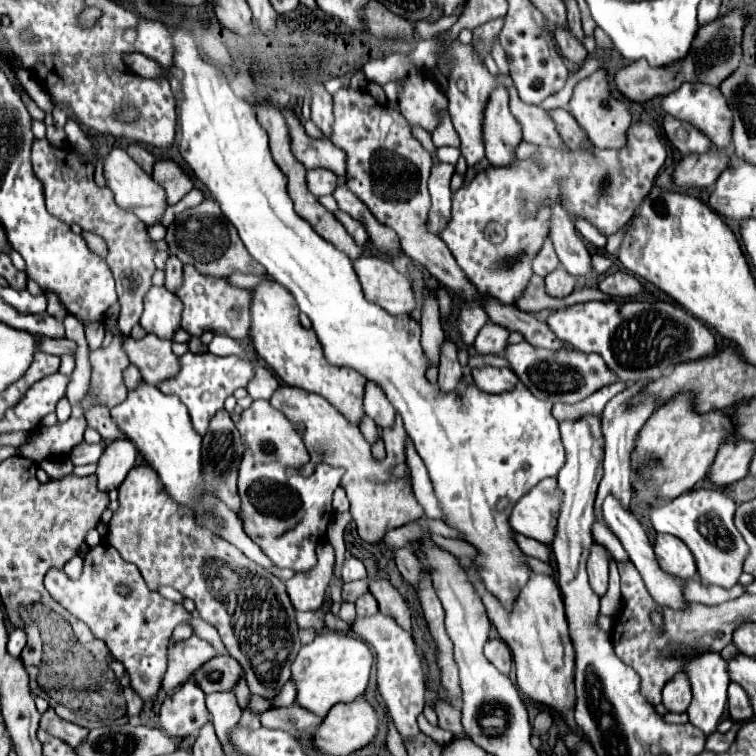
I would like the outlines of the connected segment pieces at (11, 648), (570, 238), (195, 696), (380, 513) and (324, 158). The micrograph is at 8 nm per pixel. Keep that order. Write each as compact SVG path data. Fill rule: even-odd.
M16 628L16 630L10 634L10 640L8 640L8 652L10 652L12 656L20 656L24 644L26 644L26 634Z
M554 208L550 238L554 242L560 264L566 268L568 274L576 278L586 278L594 270L592 256L582 242L582 236L576 232L574 222L566 216L566 212L562 212L562 208Z
M192 678L168 696L160 708L160 724L166 734L174 738L192 736L210 720L212 716L204 704L204 692Z
M280 386L274 392L274 396L270 398L270 404L276 410L280 410L294 426L304 426L302 440L304 440L306 450L314 464L326 462L332 466L342 466L346 470L340 484L350 500L350 514L352 514L352 520L356 522L356 530L362 540L382 542L382 538L388 530L400 528L408 522L418 522L424 516L424 510L414 496L410 480L398 478L392 474L392 468L398 462L404 462L406 430L402 426L402 418L399 414L395 416L394 428L390 428L390 432L384 432L386 458L376 460L370 452L370 444L366 442L366 438L362 436L358 426L350 424L322 396L306 392L302 388Z
M286 108L286 122L290 124L290 136L294 138L294 156L310 168L328 168L338 178L346 176L346 152L336 148L328 138L312 140L306 136L298 116Z

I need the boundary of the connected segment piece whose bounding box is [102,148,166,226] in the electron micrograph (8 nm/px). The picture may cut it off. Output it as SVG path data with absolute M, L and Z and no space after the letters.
M112 148L102 158L104 158L106 186L114 192L114 200L124 210L134 212L144 224L148 224L148 226L156 224L158 218L164 214L164 208L166 208L166 196L164 196L162 188L158 188L158 184L154 184L152 176L146 176L146 172L142 172L142 168L138 168L138 164L134 164L134 160L130 160L126 150Z

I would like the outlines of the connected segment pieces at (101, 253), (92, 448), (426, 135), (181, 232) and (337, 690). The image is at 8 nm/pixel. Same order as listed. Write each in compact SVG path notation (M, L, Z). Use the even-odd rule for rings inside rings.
M82 232L82 238L86 240L92 254L96 254L98 258L106 258L106 242L100 236L94 236L92 232Z
M82 442L78 444L72 454L70 454L70 460L74 466L82 466L82 464L90 464L90 462L98 462L100 456L104 452L104 446L102 444L88 444L88 442Z
M410 126L412 128L412 134L416 136L416 140L432 154L432 162L434 164L438 164L438 158L436 158L436 146L432 144L432 140L430 140L430 132L428 130L424 130L422 126Z
M204 200L202 204L178 214L166 232L168 256L176 256L184 266L194 266L200 274L212 278L226 278L232 272L264 274L264 268L246 252L236 228L222 216L216 200Z
M326 632L316 636L310 644L302 646L298 658L292 664L292 680L298 688L296 702L324 718L334 704L350 702L366 692L372 662L374 658L370 648L356 636L342 632Z

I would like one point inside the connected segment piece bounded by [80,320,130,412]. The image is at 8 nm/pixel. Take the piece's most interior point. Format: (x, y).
(107, 388)

